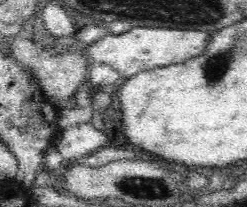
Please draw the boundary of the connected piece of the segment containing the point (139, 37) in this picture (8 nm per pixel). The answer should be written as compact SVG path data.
M132 27L124 34L106 33L101 40L82 45L81 50L90 58L91 63L107 64L121 76L128 78L144 70L154 70L169 64L178 64L198 56L204 52L210 33L202 30Z

